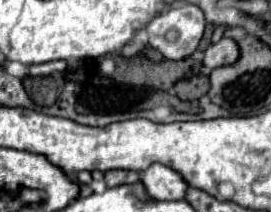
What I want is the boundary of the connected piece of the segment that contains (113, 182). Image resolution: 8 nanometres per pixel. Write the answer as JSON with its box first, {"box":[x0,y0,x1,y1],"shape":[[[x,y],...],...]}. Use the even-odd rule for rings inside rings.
{"box":[104,170,140,188],"shape":[[[110,170],[106,172],[104,176],[104,182],[108,188],[114,188],[114,186],[122,186],[122,184],[130,184],[134,180],[140,180],[138,178],[138,172],[130,172],[130,170]]]}

